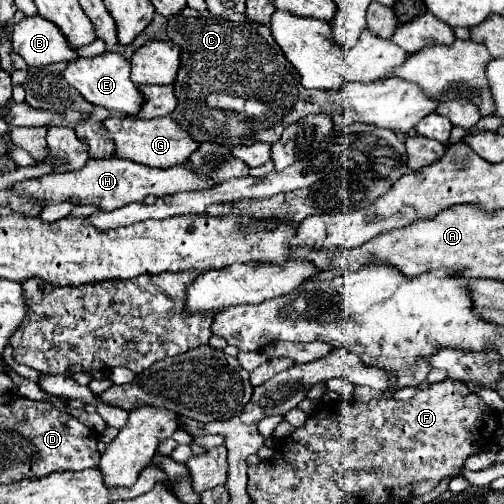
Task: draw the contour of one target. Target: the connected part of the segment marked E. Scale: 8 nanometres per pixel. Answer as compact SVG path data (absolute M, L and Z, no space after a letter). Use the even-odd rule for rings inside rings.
M105 52L105 54L95 56L95 58L79 58L75 62L69 62L69 66L63 72L65 80L87 102L91 102L95 106L103 106L103 108L113 110L113 112L121 112L121 114L133 116L143 106L143 94L139 92L139 86L135 86L131 82L129 74L131 74L129 60L125 60L121 54L115 54L115 52Z

